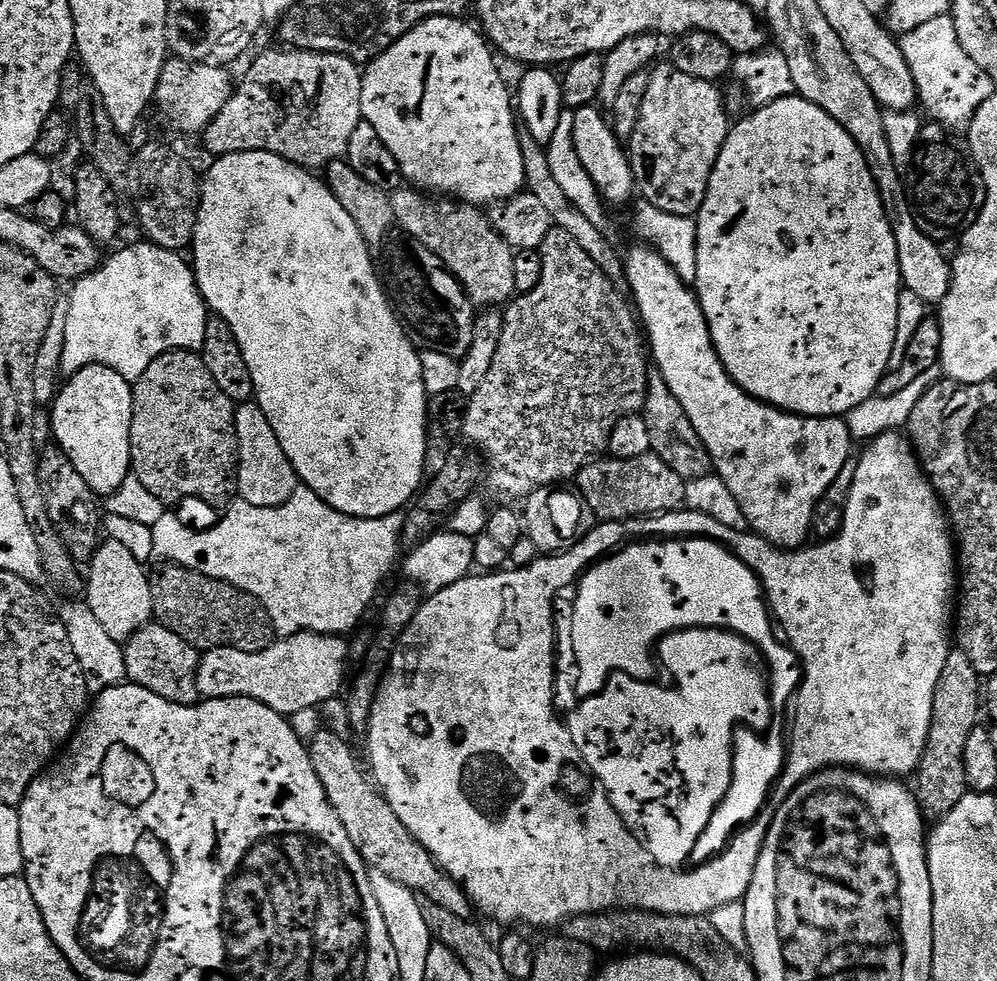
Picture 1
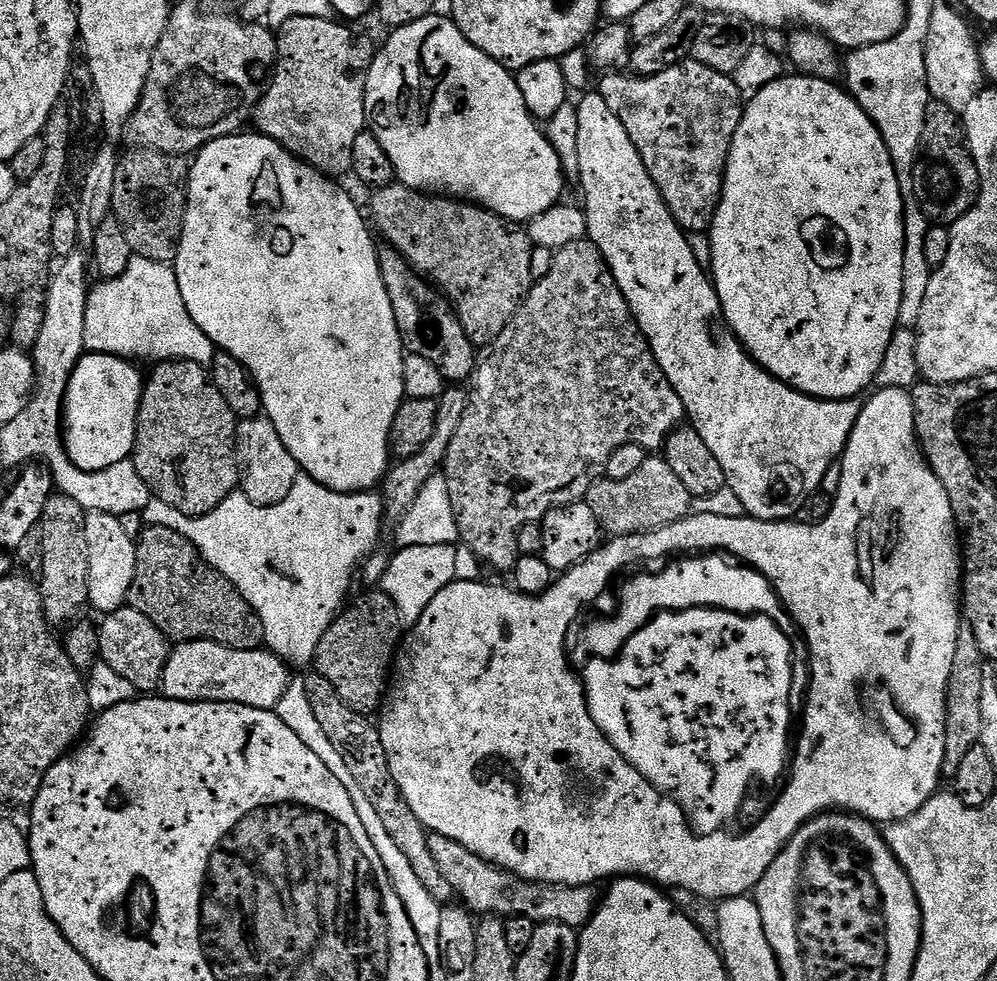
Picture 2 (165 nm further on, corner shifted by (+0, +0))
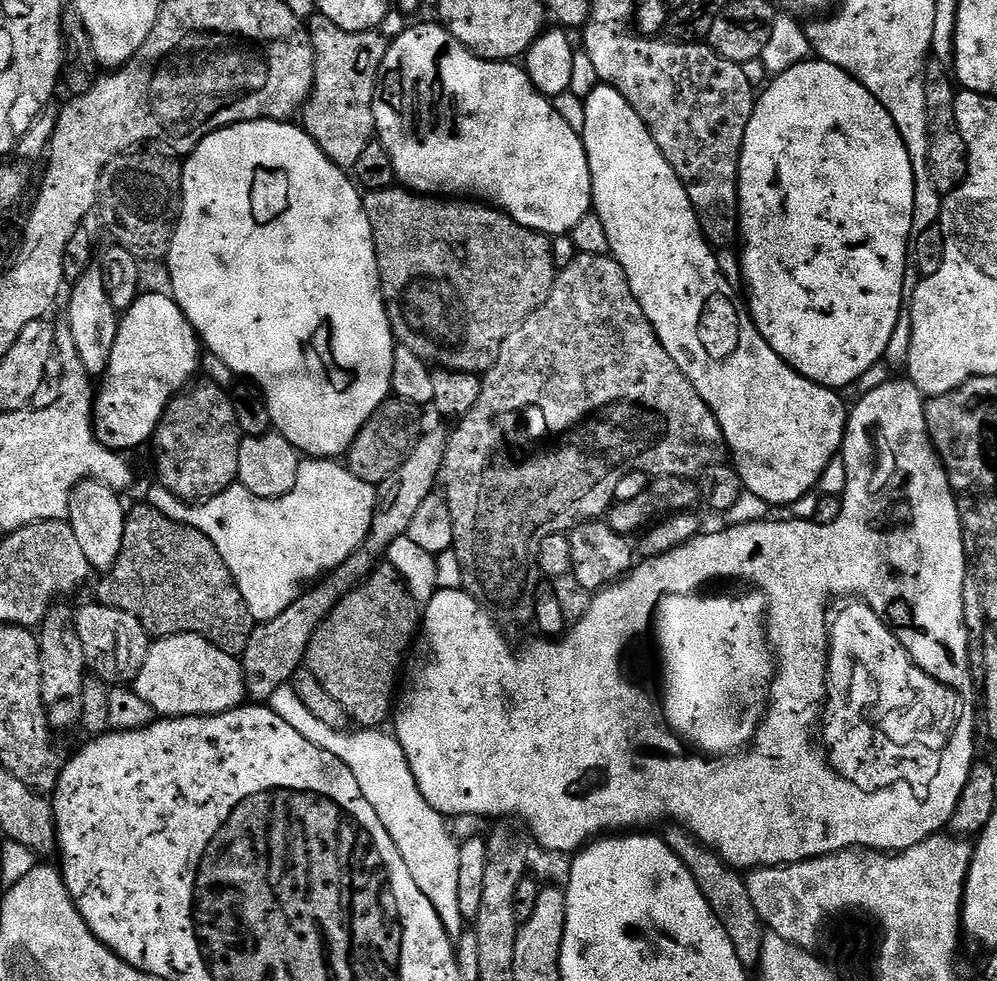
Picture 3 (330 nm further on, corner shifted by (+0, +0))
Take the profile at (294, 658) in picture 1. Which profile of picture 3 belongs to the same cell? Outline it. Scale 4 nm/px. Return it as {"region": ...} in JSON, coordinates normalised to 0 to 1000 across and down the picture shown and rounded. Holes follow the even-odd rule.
{"region":[[[199,646],[165,648],[149,660],[134,704],[160,732],[218,730],[246,717],[245,678]]]}

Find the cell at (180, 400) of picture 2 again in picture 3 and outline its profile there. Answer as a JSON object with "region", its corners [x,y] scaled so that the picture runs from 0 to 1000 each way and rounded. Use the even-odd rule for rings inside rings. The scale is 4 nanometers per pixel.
{"region":[[[194,390],[169,411],[156,443],[150,450],[150,457],[156,460],[159,496],[193,515],[214,510],[238,492],[239,459],[243,448],[233,404],[218,391],[204,390]]]}

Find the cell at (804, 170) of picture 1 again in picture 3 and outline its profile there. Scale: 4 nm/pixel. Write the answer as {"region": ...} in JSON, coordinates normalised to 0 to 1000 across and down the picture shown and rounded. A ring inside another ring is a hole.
{"region":[[[811,59],[792,71],[775,76],[759,97],[742,154],[742,180],[738,195],[742,203],[740,245],[743,250],[746,248],[746,257],[741,264],[744,288],[750,293],[748,313],[756,332],[764,345],[768,345],[776,361],[785,365],[797,379],[803,379],[809,387],[815,387],[826,396],[847,398],[850,391],[858,392],[869,378],[887,367],[893,345],[901,331],[903,314],[909,310],[907,280],[913,272],[913,246],[917,241],[918,189],[917,169],[905,145],[905,137],[901,137],[901,128],[897,128],[897,120],[893,120],[889,108],[885,108],[885,104],[881,104],[881,100],[877,100],[865,84],[849,75],[849,71],[827,61]]]}

